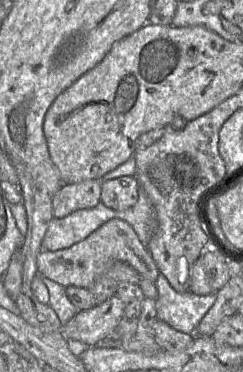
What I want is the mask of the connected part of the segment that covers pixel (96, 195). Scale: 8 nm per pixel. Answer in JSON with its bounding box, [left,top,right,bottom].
[52,179,101,218]

